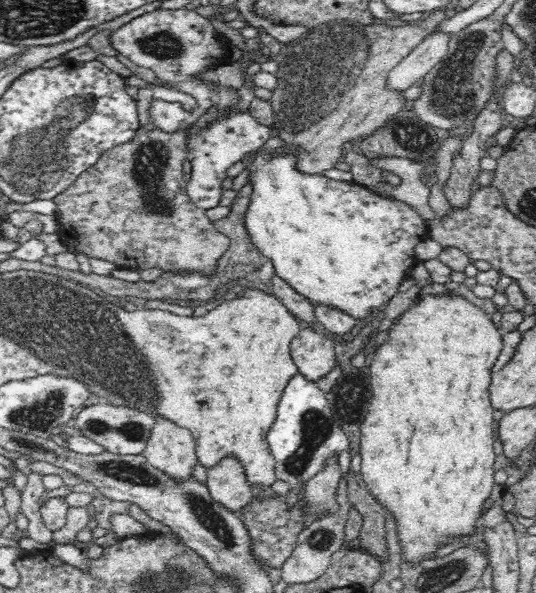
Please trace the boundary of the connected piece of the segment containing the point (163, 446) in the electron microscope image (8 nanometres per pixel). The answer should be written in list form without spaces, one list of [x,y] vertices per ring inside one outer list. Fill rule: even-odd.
[[[159,415],[155,416],[155,426],[149,434],[143,455],[155,468],[168,474],[176,482],[189,480],[193,476],[193,468],[198,461],[192,432]]]

